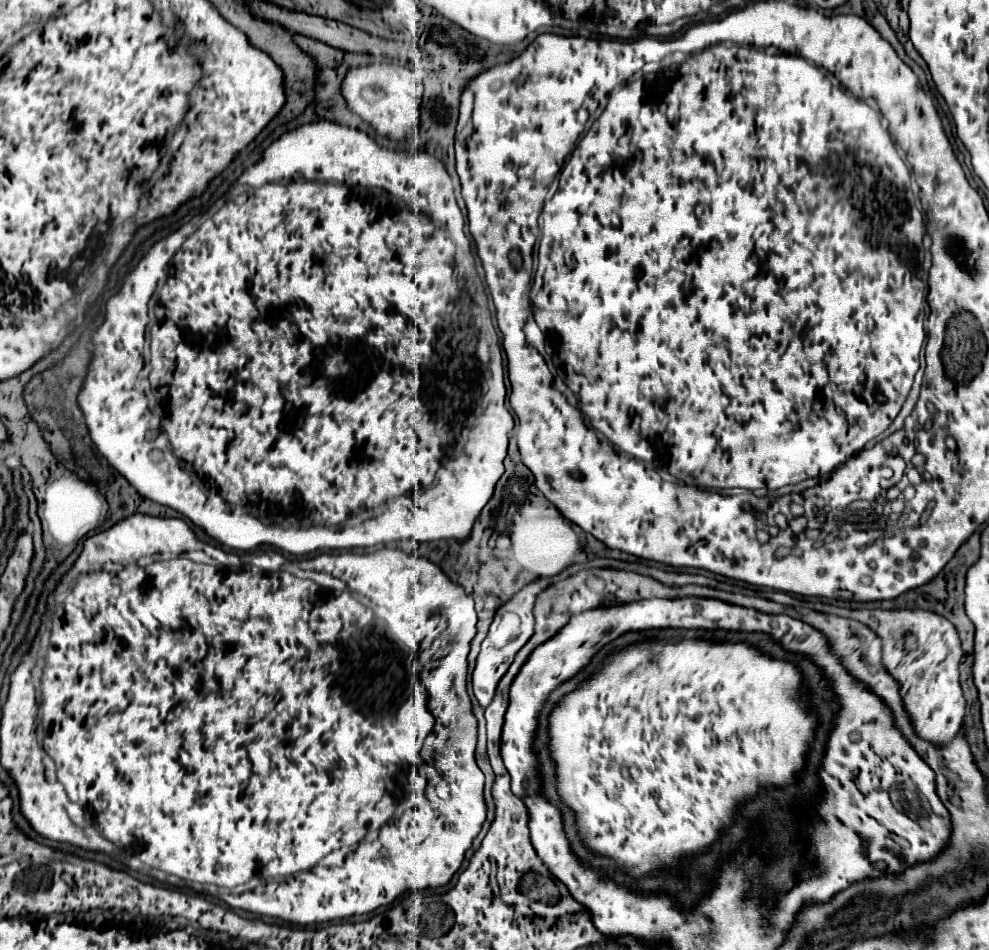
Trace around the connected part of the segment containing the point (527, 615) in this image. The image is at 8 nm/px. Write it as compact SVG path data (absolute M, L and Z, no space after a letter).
M549 578L533 580L531 584L523 586L511 600L507 600L503 606L499 606L499 614L495 612L489 634L481 644L481 652L477 656L477 666L475 666L475 672L473 672L473 694L483 708L491 702L493 690L495 690L497 682L501 680L501 676L507 672L509 664L513 662L515 652L531 638L533 624L535 624L533 622L533 602L535 602L537 594L541 592L541 588L545 588L547 584L549 584Z

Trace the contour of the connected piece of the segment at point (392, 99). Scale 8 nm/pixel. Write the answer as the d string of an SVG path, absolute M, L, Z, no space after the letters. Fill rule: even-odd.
M391 62L351 66L343 78L341 94L347 100L351 112L359 114L365 122L369 122L377 130L377 134L383 134L391 140L405 140L405 136L415 136L419 132L423 84L421 78L407 66L397 66Z

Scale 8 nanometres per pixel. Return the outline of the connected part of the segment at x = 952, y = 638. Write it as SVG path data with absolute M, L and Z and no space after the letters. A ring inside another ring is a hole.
M827 604L825 612L855 618L879 632L879 636L883 638L883 664L903 686L901 694L917 728L917 734L923 740L931 740L931 744L947 744L951 736L957 734L967 704L959 682L959 664L963 650L955 626L945 616L919 608L849 610Z

